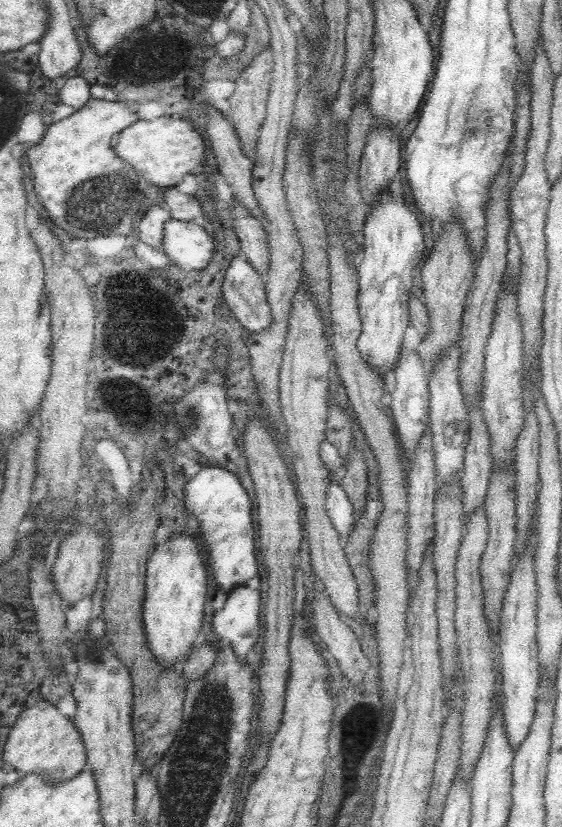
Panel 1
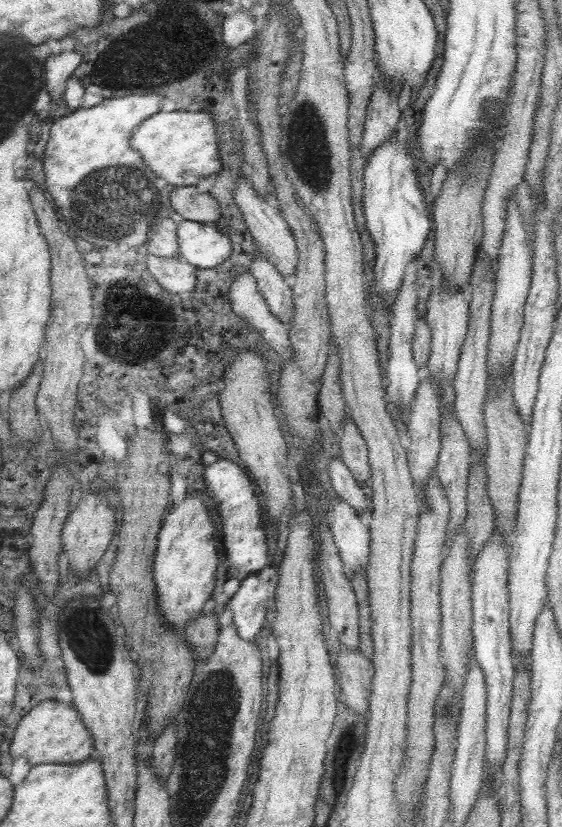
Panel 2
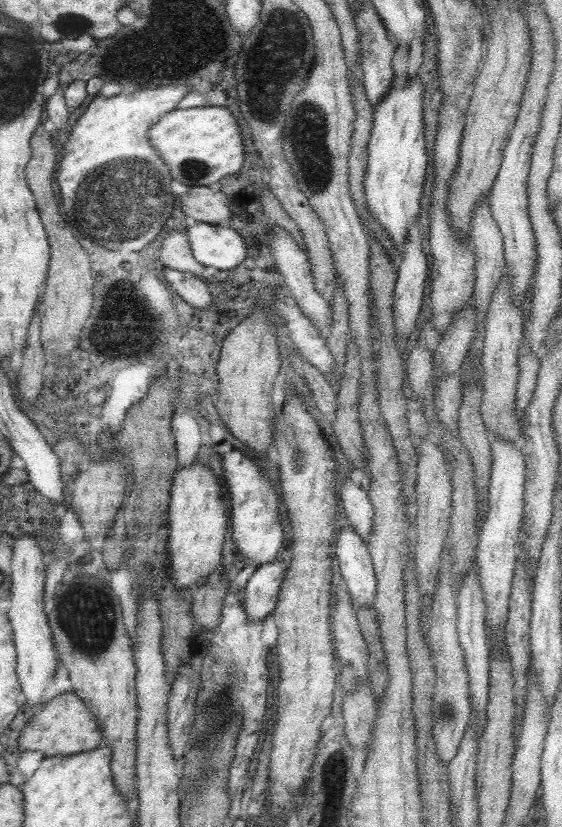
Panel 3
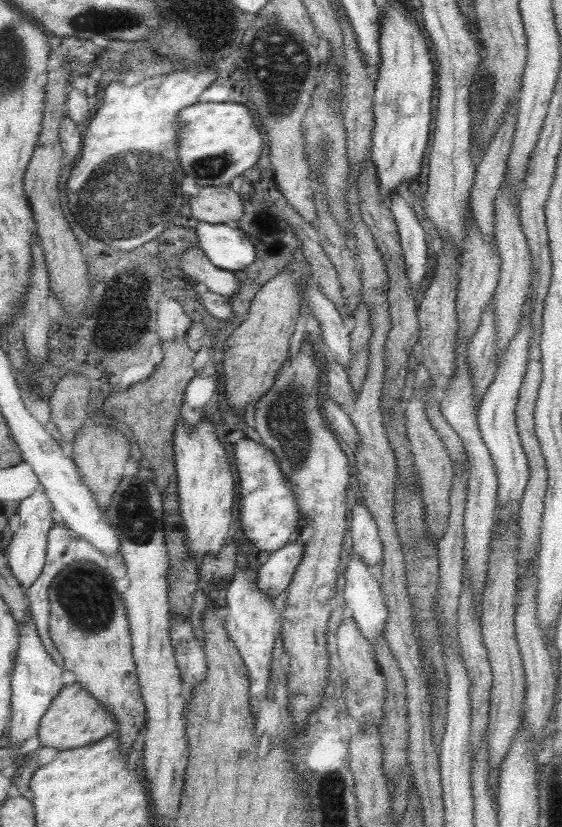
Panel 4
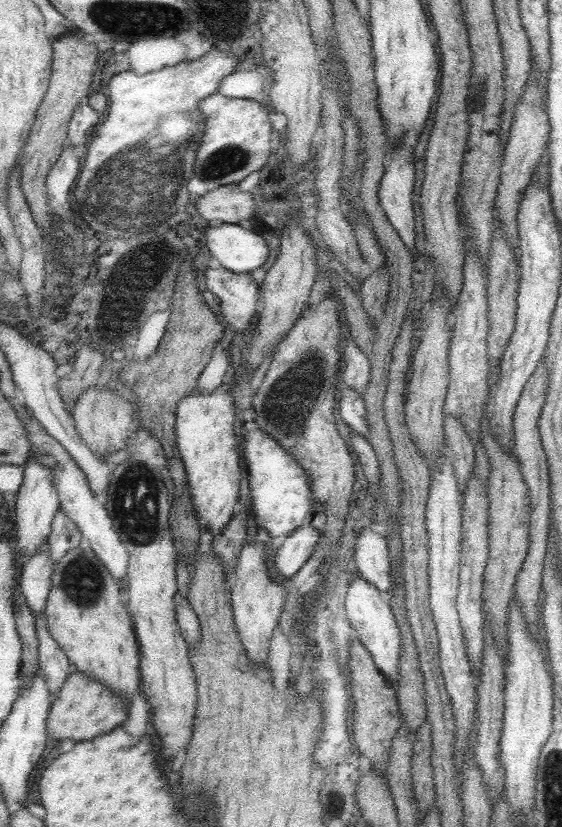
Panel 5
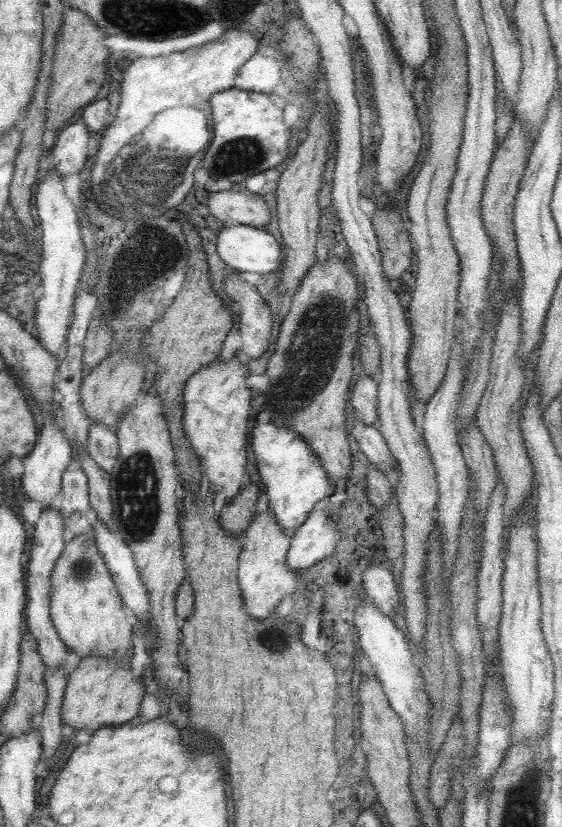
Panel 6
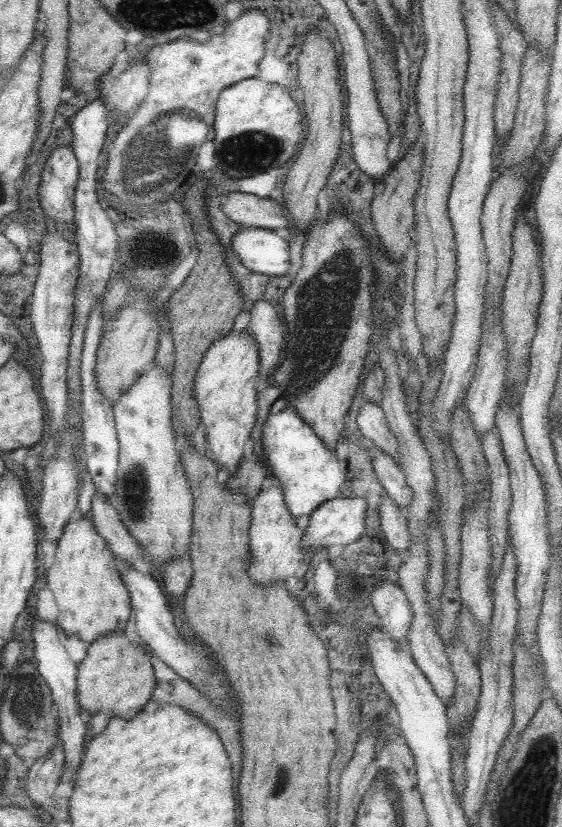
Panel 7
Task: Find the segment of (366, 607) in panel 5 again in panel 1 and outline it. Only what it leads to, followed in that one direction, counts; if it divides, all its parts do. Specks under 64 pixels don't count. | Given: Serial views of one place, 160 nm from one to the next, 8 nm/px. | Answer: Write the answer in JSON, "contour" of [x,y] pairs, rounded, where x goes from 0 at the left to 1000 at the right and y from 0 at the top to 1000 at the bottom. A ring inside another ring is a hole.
{"contour":[[[598,578],[589,582],[589,585],[582,585],[585,590],[578,595],[577,615],[596,643],[603,647],[621,648],[633,630],[626,618],[628,613],[625,613],[625,608],[621,608],[610,593],[601,588]]]}

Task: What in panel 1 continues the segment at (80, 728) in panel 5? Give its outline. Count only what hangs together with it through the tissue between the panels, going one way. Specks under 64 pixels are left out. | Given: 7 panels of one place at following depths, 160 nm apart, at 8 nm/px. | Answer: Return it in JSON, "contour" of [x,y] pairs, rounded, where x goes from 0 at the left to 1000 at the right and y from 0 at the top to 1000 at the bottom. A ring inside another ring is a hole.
{"contour":[[[69,849],[44,856],[14,883],[4,904],[2,919],[30,935],[32,941],[68,936],[75,943],[98,948],[133,938],[153,927],[151,908],[144,890],[130,873],[87,849]]]}

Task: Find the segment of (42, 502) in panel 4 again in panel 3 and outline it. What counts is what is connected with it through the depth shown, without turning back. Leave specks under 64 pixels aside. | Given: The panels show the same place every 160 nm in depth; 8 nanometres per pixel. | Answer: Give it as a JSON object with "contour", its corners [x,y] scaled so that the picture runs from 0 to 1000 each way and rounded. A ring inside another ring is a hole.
{"contour":[[[37,647],[20,664],[20,694],[12,705],[16,723],[5,730],[5,735],[21,762],[28,793],[25,809],[36,830],[36,846],[52,854],[69,854],[80,831],[98,807],[105,804],[82,741],[77,740],[77,726],[73,726],[77,724],[82,666],[68,652],[53,651],[52,647]]]}

